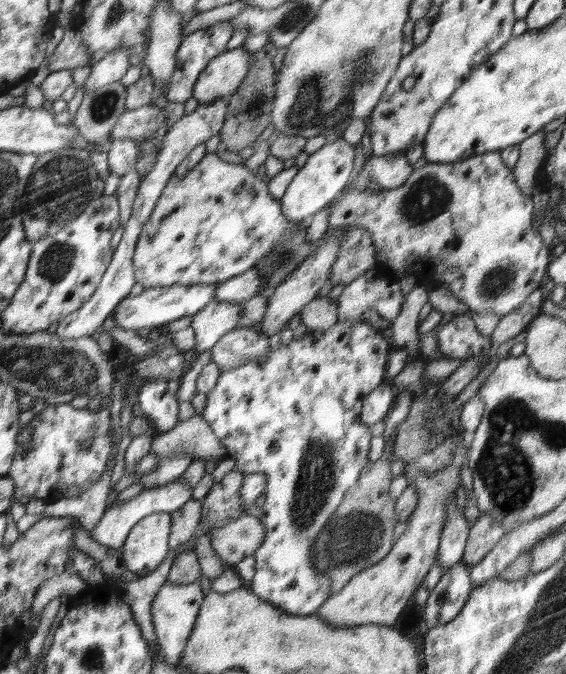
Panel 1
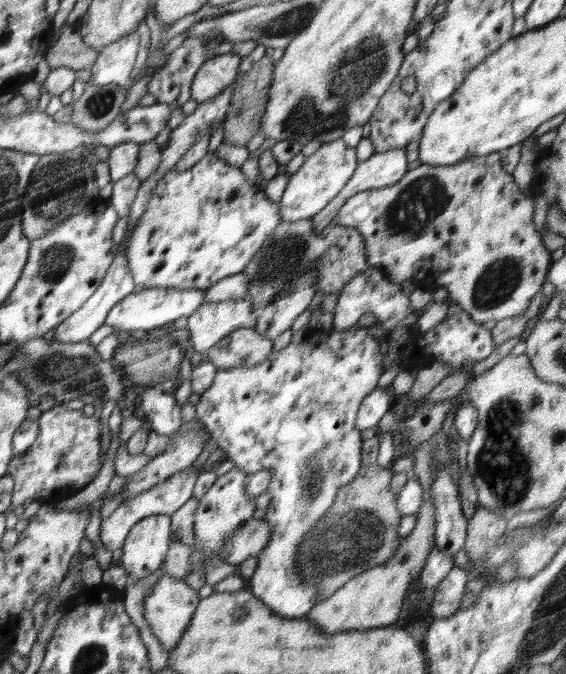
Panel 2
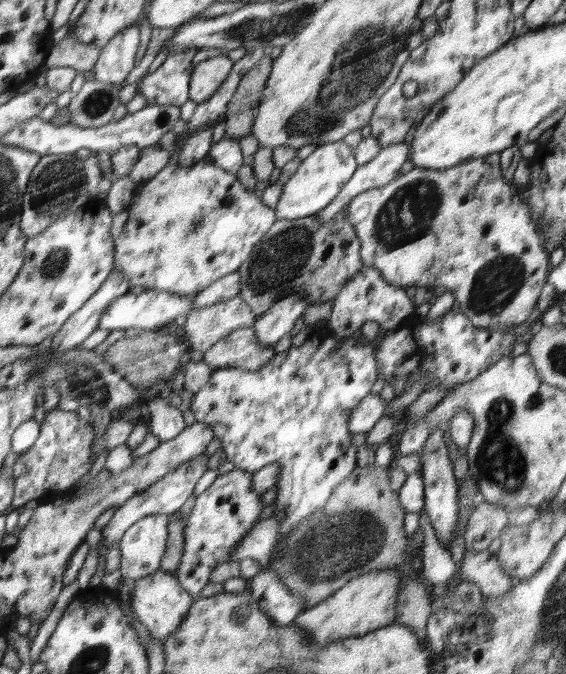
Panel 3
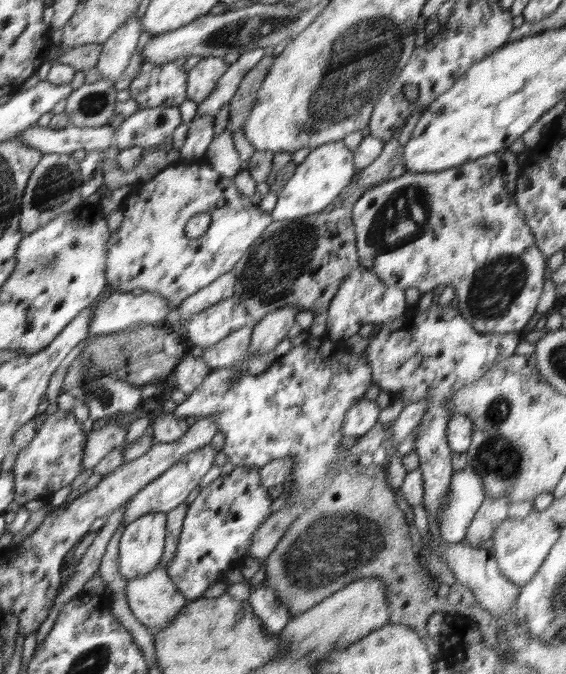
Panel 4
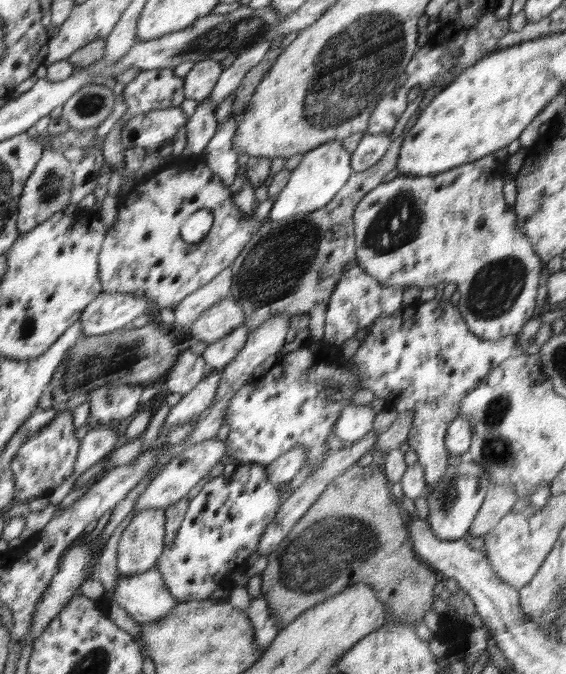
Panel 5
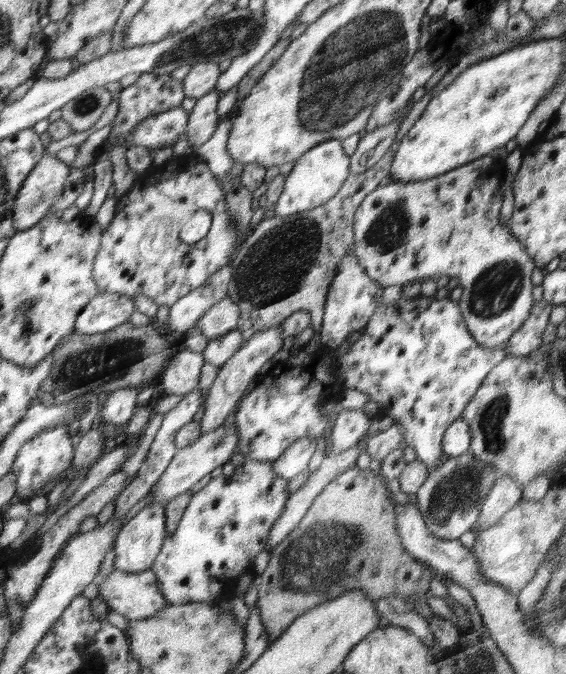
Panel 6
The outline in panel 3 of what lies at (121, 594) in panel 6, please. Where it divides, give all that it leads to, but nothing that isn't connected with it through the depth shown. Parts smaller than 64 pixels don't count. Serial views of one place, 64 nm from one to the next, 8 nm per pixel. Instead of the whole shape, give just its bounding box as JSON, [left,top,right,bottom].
[131,570,195,640]

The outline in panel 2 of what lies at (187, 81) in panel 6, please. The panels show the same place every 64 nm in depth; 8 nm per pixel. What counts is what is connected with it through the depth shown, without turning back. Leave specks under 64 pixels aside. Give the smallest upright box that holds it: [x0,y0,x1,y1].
[191,52,242,104]

